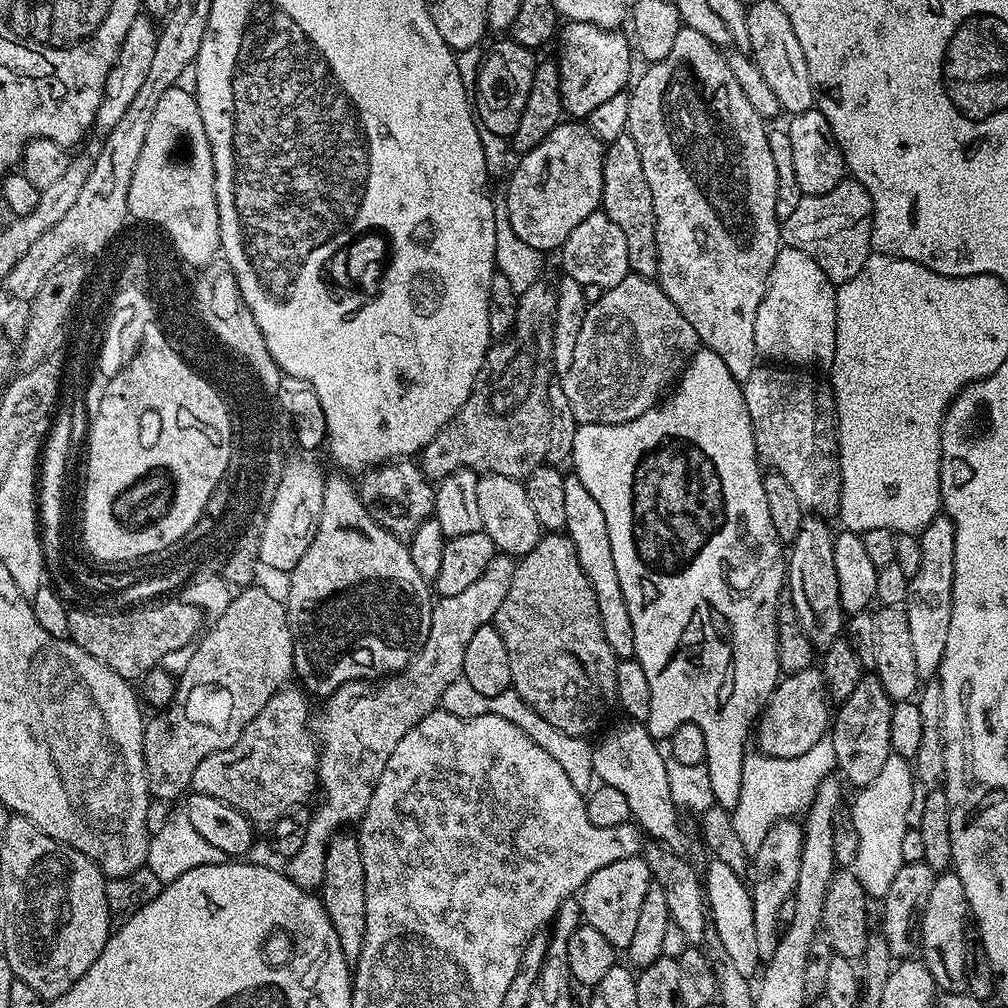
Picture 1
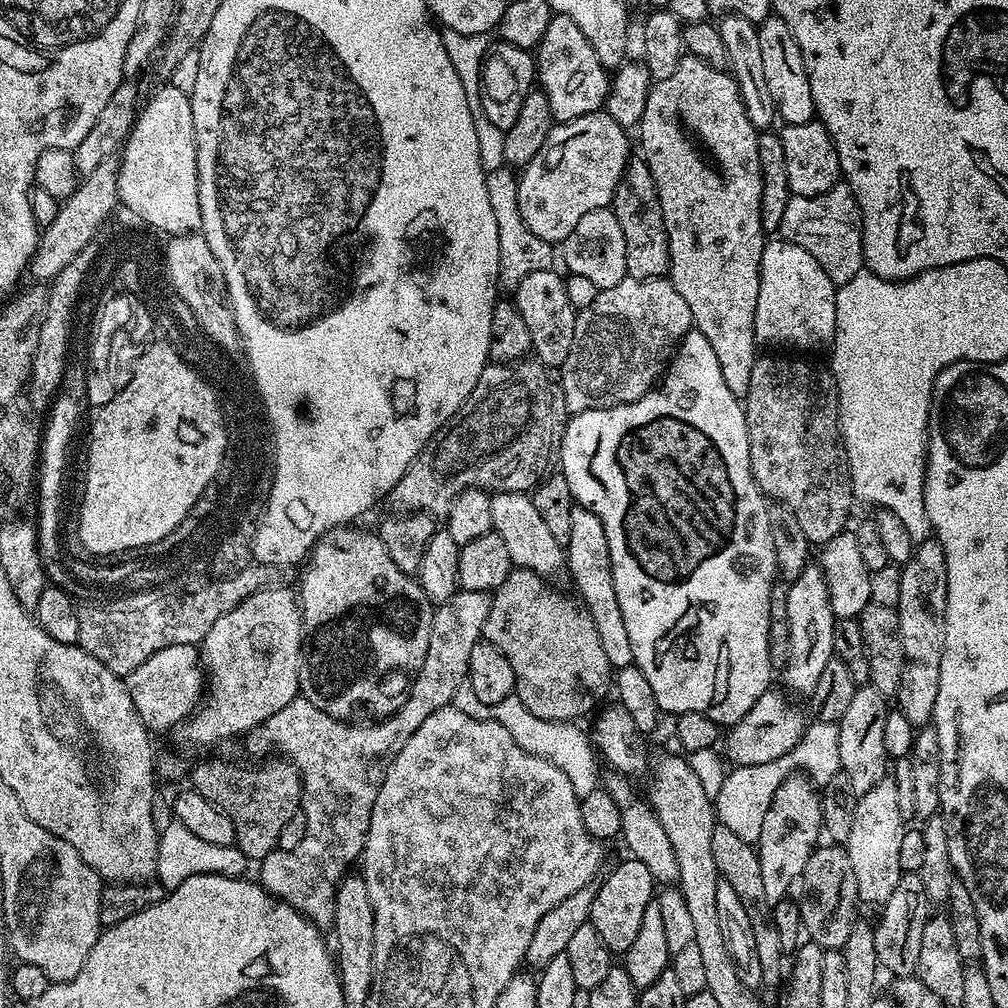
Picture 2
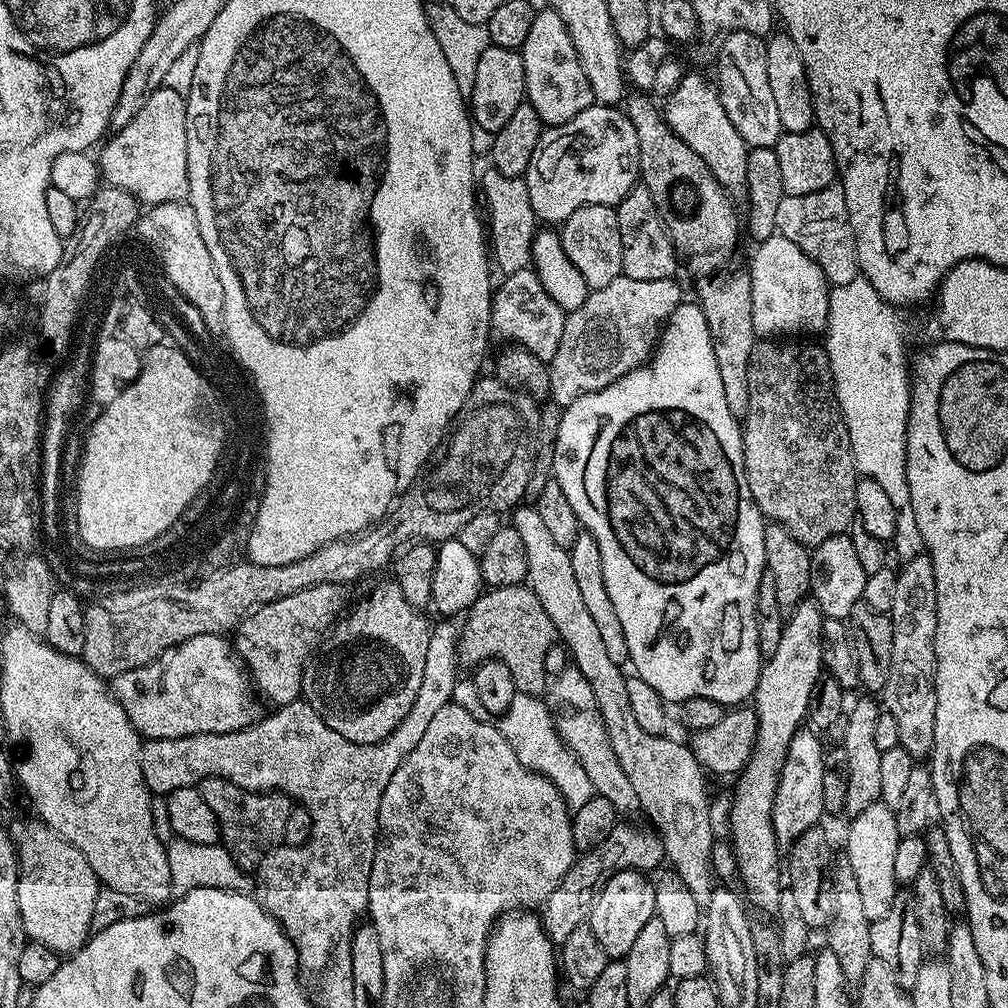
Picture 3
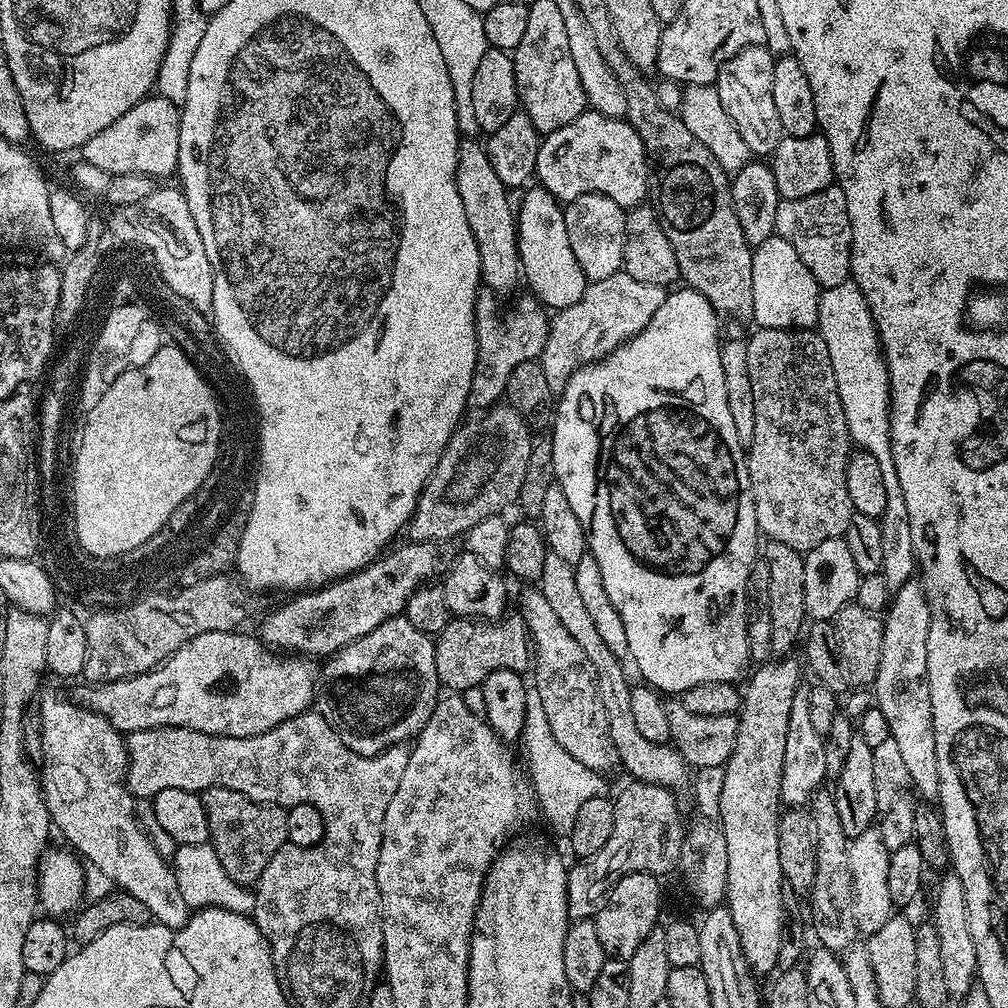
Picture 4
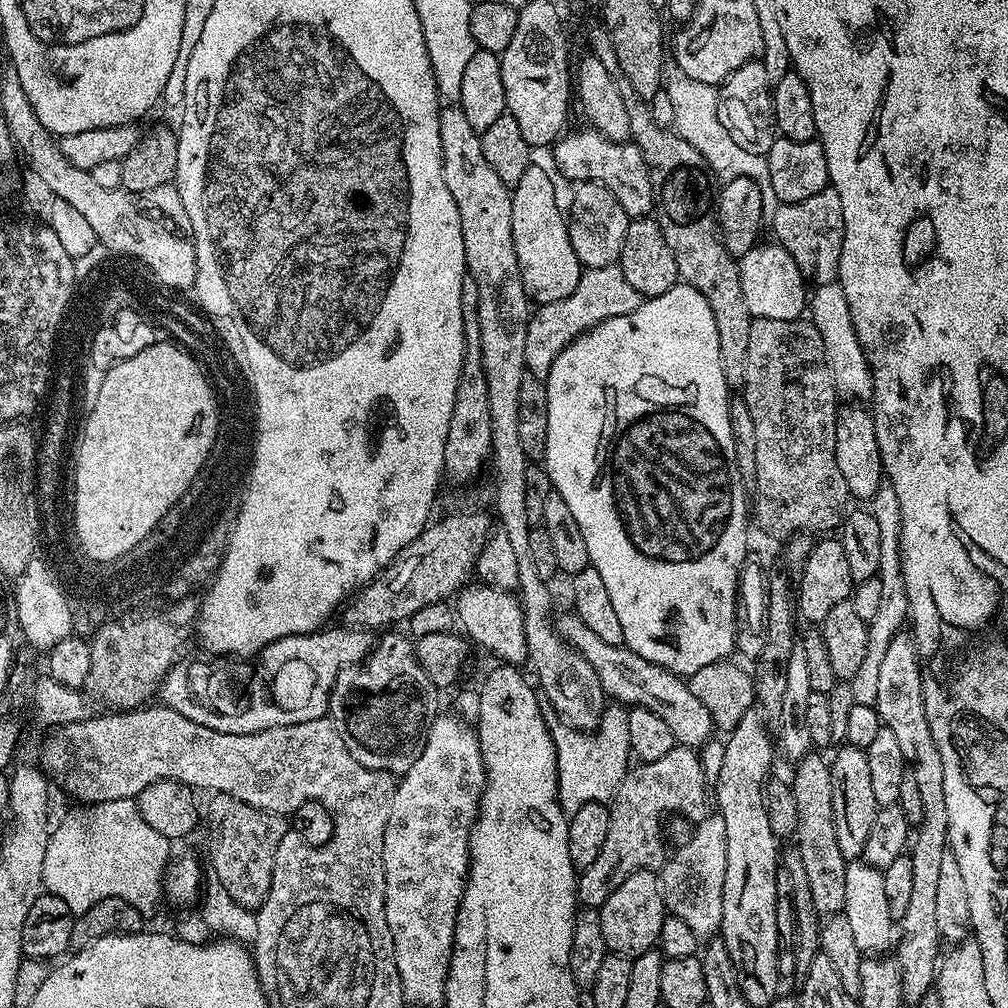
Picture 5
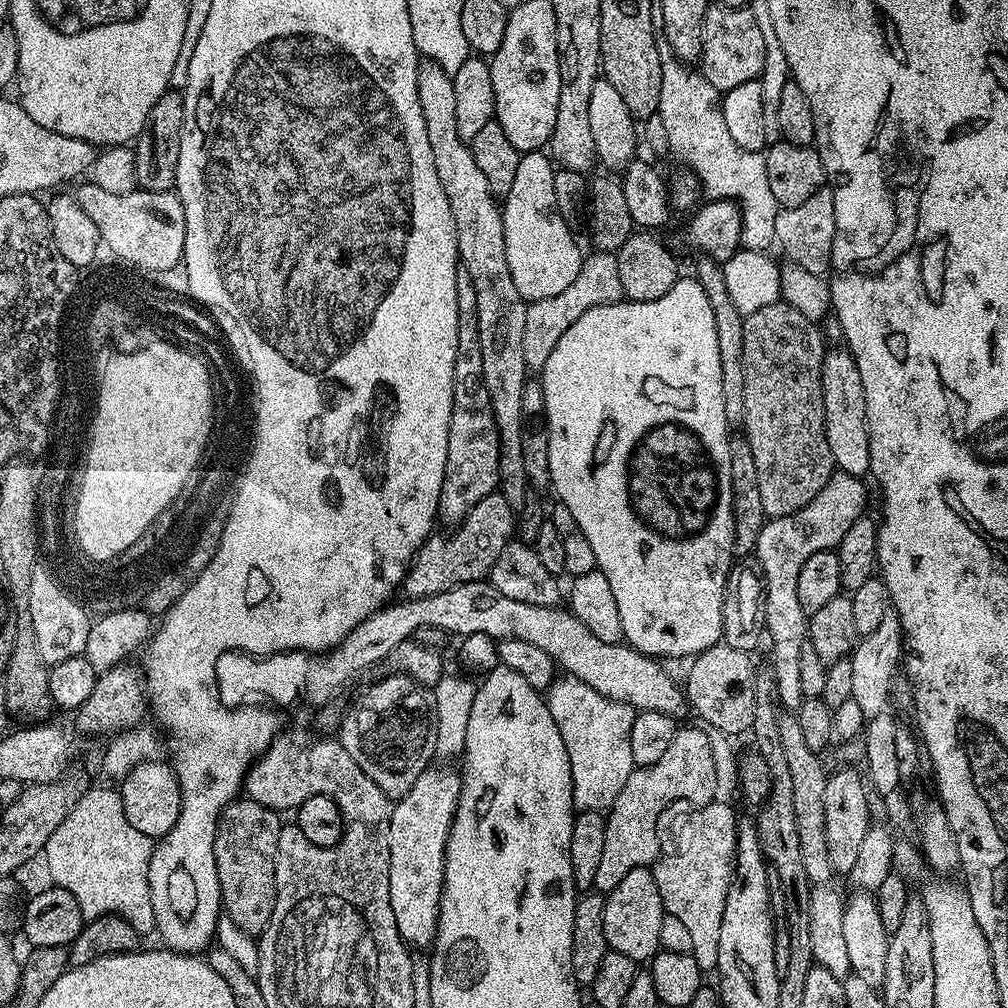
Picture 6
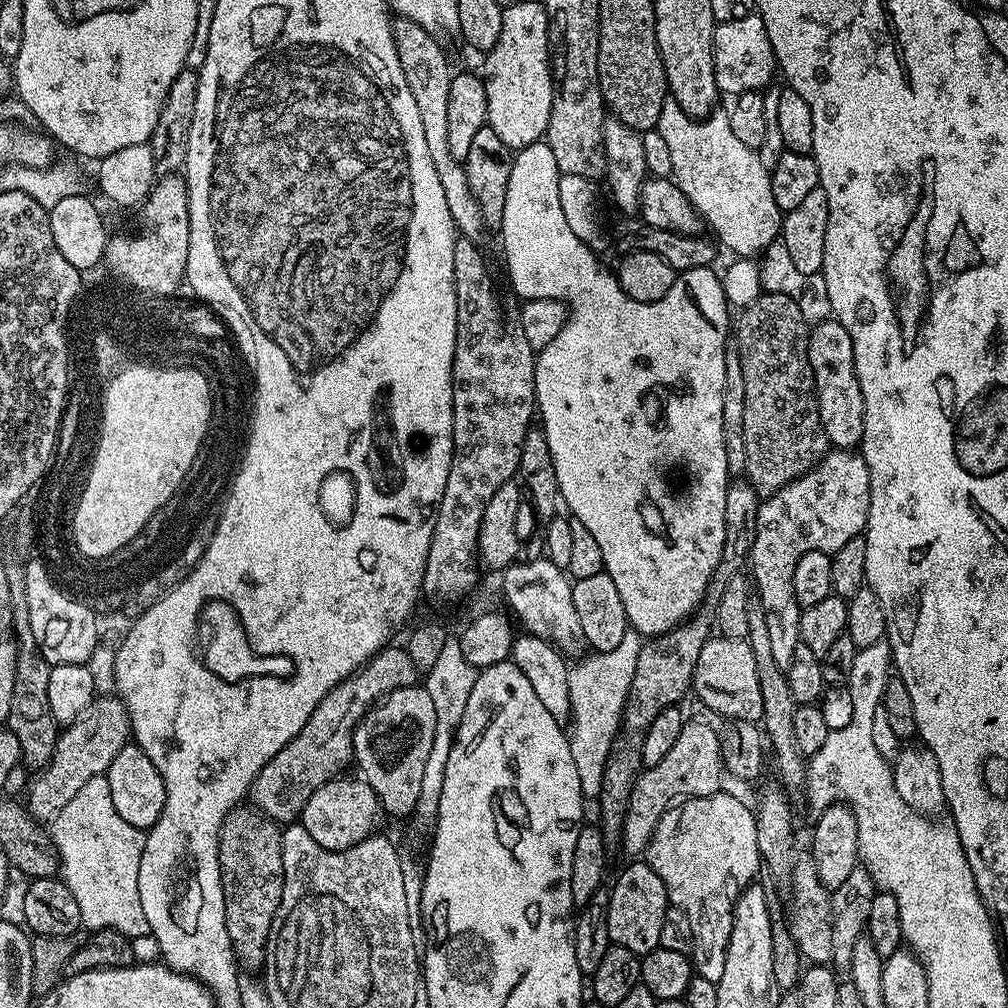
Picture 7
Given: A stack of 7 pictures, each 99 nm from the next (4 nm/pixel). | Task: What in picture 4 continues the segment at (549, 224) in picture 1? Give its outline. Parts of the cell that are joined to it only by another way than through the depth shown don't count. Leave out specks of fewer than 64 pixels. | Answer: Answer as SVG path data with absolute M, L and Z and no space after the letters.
M591 110L562 130L547 133L541 139L535 179L555 200L567 202L587 192L614 198L622 209L637 208L649 199L648 156L642 138L623 118L610 118Z

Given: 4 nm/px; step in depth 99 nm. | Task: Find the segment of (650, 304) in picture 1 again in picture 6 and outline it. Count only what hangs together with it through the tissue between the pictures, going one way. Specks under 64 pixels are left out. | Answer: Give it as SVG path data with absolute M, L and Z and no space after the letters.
M589 251L581 259L578 278L562 290L562 294L550 294L548 298L534 300L528 304L526 310L526 323L522 334L522 358L526 358L526 366L529 370L543 370L546 366L546 358L554 354L554 346L558 346L558 338L586 314L599 304L618 304L625 299L622 290L622 281L618 275L618 262L615 252Z

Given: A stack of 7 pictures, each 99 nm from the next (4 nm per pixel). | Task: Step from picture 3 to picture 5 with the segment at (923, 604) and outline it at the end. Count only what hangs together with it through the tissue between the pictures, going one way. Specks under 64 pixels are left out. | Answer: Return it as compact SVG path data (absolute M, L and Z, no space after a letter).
M899 634L886 649L882 657L882 666L878 669L878 698L875 710L880 716L881 725L889 728L899 743L904 755L907 771L914 774L918 781L919 795L922 797L922 822L915 829L910 840L910 866L914 866L914 879L910 882L910 902L906 905L906 914L898 922L898 939L894 944L894 959L902 974L902 994L904 1003L915 1006L927 994L933 991L938 961L942 956L942 941L938 930L938 917L934 915L935 900L938 887L938 869L942 863L942 854L949 847L948 815L946 814L946 777L942 770L942 754L938 754L938 746L934 742L934 734L930 734L930 722L926 722L926 706L922 694L922 674L920 673L920 655L916 653L916 642L911 635Z

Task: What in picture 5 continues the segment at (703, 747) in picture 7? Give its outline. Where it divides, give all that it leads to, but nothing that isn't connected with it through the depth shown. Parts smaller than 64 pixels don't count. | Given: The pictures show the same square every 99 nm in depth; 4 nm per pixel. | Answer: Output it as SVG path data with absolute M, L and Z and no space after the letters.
M677 746L670 750L670 754L658 758L658 762L637 763L624 777L610 801L610 830L606 834L606 843L602 845L598 858L594 858L594 862L590 862L590 866L579 873L576 881L576 894L583 907L599 910L606 898L610 898L610 894L614 894L614 890L618 890L618 886L622 886L630 874L663 868L666 859L664 815L667 812L681 812L691 822L705 820L710 815L710 784L705 779L701 753L697 749Z

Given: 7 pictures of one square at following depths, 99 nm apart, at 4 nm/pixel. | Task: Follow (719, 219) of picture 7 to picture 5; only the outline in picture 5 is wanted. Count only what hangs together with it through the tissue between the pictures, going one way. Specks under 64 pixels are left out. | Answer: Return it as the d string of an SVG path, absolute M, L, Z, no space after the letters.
M672 66L667 69L666 79L663 81L662 90L670 96L671 108L674 109L674 120L672 128L708 164L708 168L717 181L727 182L734 178L750 178L760 187L762 194L762 210L765 217L772 217L776 212L777 199L774 194L774 186L770 186L770 166L767 156L750 154L726 134L726 126L722 126L718 119L718 88L717 85L698 82L695 78L690 78L690 74L682 74L682 70Z

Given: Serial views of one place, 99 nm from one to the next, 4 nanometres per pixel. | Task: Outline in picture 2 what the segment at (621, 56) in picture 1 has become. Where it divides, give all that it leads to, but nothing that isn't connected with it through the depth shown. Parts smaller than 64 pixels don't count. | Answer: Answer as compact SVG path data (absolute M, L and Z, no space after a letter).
M559 14L550 18L546 34L542 34L542 42L534 50L534 59L538 88L550 102L553 121L573 120L605 107L610 83L609 69L598 62L594 46L590 46L586 34L582 34L582 30L578 30L570 18Z

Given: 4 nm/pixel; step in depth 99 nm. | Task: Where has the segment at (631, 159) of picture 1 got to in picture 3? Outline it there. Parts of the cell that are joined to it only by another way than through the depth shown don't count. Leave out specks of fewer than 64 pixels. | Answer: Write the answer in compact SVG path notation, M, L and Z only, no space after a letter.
M643 186L632 188L630 194L626 194L626 198L622 198L622 202L615 205L615 210L620 233L622 234L623 275L634 278L638 282L658 282L659 280L673 279L677 275L675 272L678 253L676 247L672 245L668 228L665 226L662 217L660 217L658 206L654 206L654 194L650 194L650 190Z

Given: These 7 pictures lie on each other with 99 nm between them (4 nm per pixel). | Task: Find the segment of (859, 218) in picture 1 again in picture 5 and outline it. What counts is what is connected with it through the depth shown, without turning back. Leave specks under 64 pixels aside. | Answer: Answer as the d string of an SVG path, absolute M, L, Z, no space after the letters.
M830 186L818 190L810 198L793 204L777 203L776 212L770 217L770 228L776 231L775 239L798 262L798 270L809 285L834 284L838 280L838 262L842 258L844 219L838 190Z

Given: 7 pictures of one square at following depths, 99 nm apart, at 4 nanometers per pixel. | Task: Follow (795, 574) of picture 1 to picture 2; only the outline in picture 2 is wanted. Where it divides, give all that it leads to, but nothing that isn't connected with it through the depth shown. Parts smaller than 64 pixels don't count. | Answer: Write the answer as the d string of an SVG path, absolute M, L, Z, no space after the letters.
M809 562L802 574L790 582L786 618L789 622L789 660L782 671L783 687L789 693L811 694L814 686L818 686L818 678L826 662L834 659L834 626L837 622L830 606L830 594L826 590L826 578L819 563Z

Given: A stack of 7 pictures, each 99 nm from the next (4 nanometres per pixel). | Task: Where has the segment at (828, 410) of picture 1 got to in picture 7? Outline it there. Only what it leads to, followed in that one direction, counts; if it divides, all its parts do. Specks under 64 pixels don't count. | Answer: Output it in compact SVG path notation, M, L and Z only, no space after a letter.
M764 292L754 302L750 302L744 308L739 309L737 318L734 320L734 347L738 350L740 361L742 362L742 382L746 386L746 418L742 418L742 434L744 435L744 449L746 450L746 466L744 471L749 484L756 487L761 497L767 498L774 495L778 490L782 490L782 486L786 486L790 482L794 482L800 476L804 476L816 467L816 463L824 457L825 452L829 451L830 445L824 427L820 421L820 411L818 410L818 398L816 397L816 383L814 382L814 374L810 366L810 358L808 357L808 333L810 331L810 323L803 317L801 310L798 310L796 302L791 301L784 294Z

